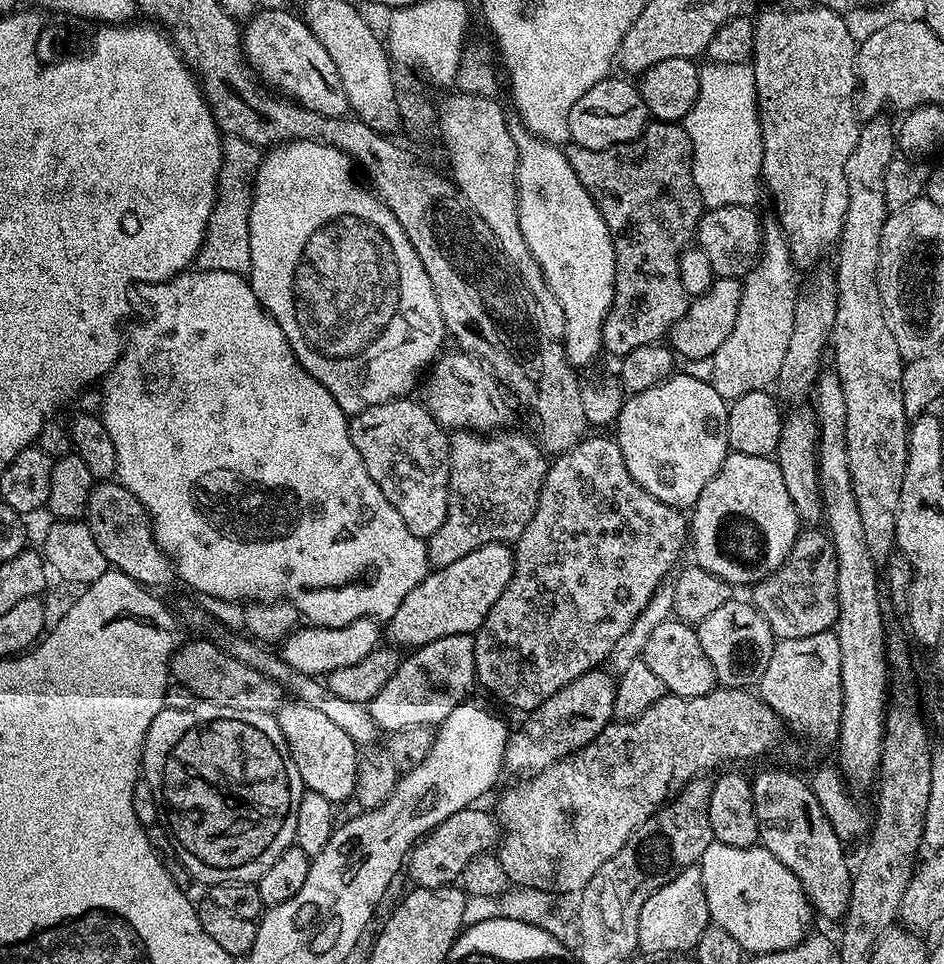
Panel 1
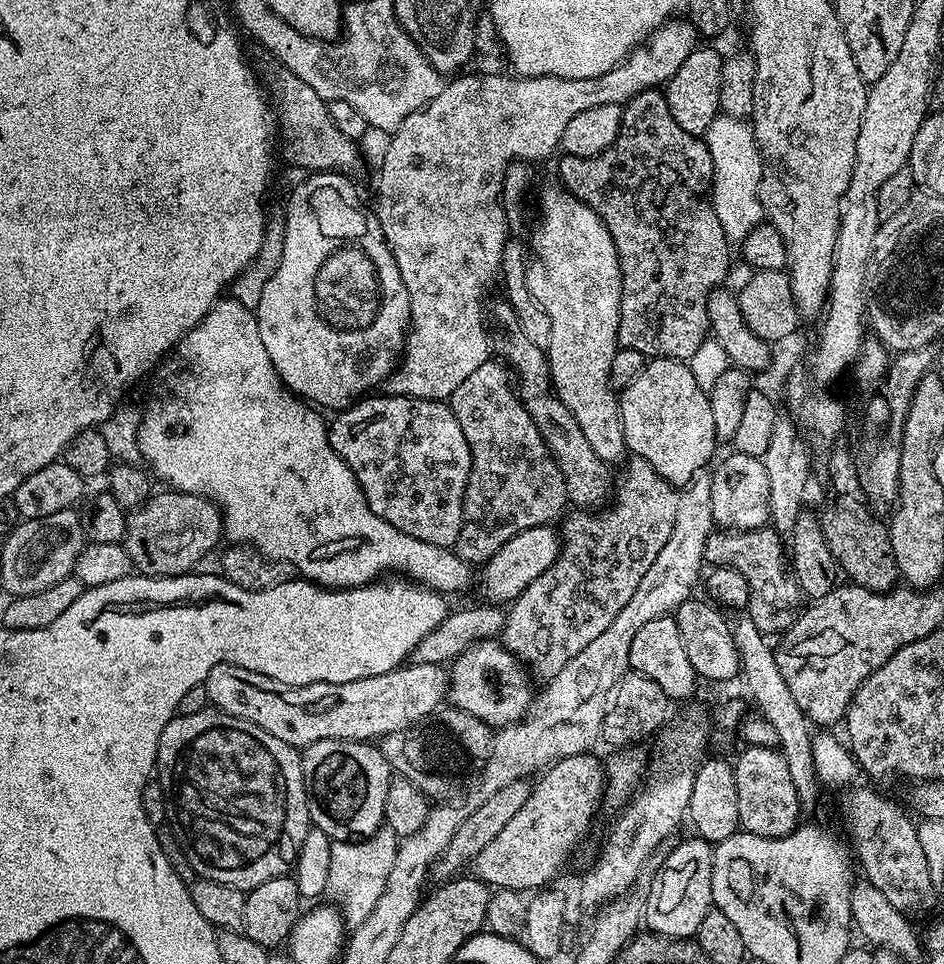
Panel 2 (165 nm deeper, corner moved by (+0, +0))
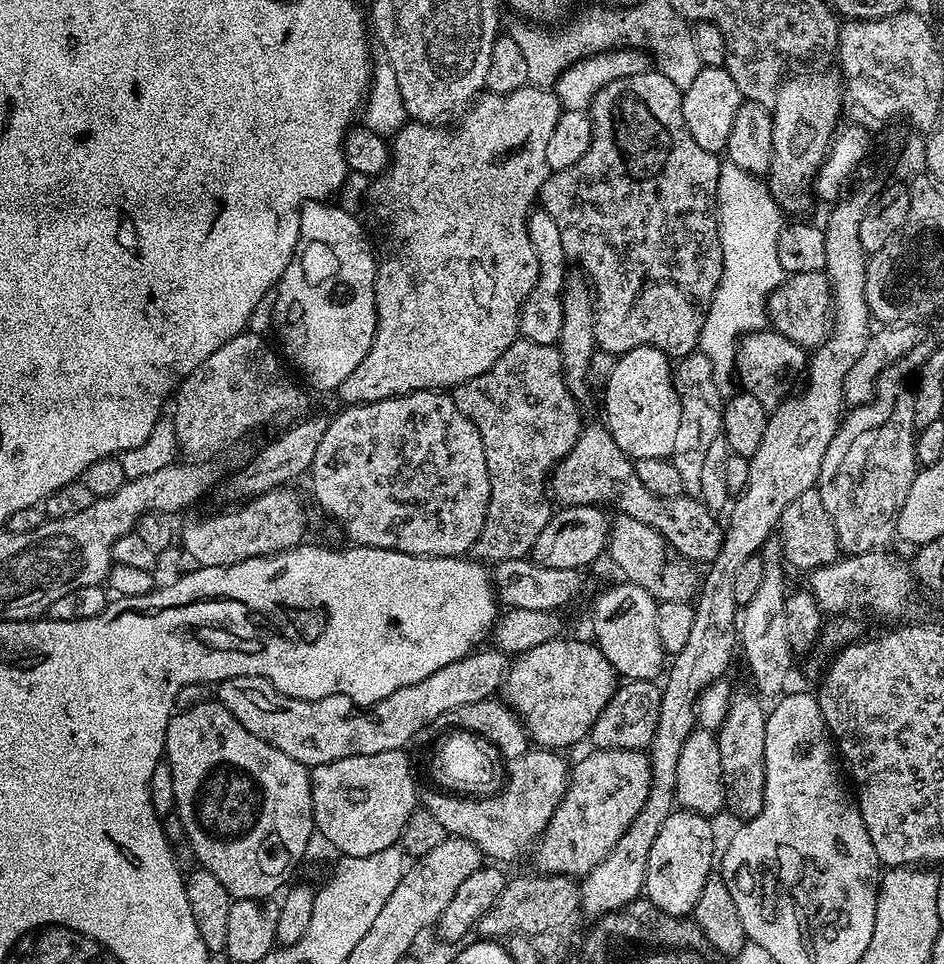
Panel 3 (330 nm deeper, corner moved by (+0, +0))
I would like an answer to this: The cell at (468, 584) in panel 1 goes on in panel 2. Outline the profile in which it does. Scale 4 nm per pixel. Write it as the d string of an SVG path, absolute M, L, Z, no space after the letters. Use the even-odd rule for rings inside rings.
M534 526L514 534L514 538L510 538L510 542L506 542L506 546L502 546L502 550L479 569L478 588L480 584L480 592L484 595L481 597L497 606L511 604L522 590L526 590L526 586L530 586L530 582L534 582L534 578L538 578L538 574L546 574L546 570L554 566L561 543L557 529L552 526Z

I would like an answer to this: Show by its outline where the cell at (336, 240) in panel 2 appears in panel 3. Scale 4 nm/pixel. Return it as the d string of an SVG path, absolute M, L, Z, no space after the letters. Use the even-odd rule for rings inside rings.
M310 200L307 204L301 204L298 231L300 241L296 243L296 252L275 287L272 323L275 335L280 335L279 347L282 352L284 347L283 355L290 364L292 359L291 367L308 379L310 387L331 393L345 380L346 374L354 374L354 370L358 370L358 362L366 358L374 342L378 260L373 245L372 248L368 245L368 236L363 226L346 209L335 208L332 202Z

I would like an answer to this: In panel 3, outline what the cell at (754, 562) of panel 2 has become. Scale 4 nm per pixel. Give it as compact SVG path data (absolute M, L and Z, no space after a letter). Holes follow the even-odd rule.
M581 427L578 442L574 442L574 446L570 450L570 454L563 456L555 468L550 473L550 496L557 505L567 506L570 504L594 504L602 506L614 504L619 513L634 518L638 522L646 522L646 526L650 526L658 534L662 534L662 538L680 556L689 562L695 562L697 565L704 566L712 561L720 552L720 547L724 542L725 525L718 521L717 513L704 505L703 500L690 495L682 496L659 496L650 490L646 490L646 486L642 486L642 478L638 471L637 465L631 456L626 455L618 446L618 442L614 442L614 438L608 432L607 427L600 428Z

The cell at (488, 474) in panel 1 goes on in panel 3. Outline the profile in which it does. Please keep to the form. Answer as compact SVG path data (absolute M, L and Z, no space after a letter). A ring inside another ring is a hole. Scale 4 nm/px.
M517 338L504 351L502 358L486 370L486 374L478 374L478 378L456 385L450 395L458 410L474 422L486 450L486 470L490 470L490 506L486 510L486 522L482 522L482 534L478 534L471 555L492 566L498 562L525 559L531 553L534 542L538 542L538 534L546 530L546 522L550 522L554 514L546 481L558 461L570 454L582 427L577 397L572 395L568 383L564 381L560 349L555 344L539 344Z

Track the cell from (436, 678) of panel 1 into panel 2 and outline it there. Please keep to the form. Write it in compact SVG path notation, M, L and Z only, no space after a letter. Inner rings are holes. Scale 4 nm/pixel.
M499 639L483 640L452 661L448 672L447 699L451 707L466 710L466 714L482 718L489 728L499 730L507 724L518 723L527 714L534 699L531 683L533 681L525 665L517 656L507 652Z

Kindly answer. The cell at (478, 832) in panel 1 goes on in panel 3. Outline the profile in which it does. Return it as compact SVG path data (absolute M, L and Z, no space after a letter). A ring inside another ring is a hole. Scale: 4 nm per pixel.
M601 748L589 753L571 765L571 783L564 792L564 800L554 810L534 848L540 867L537 869L549 876L582 878L594 870L614 850L630 822L638 818L638 810L642 810L652 789L652 764L647 751Z

